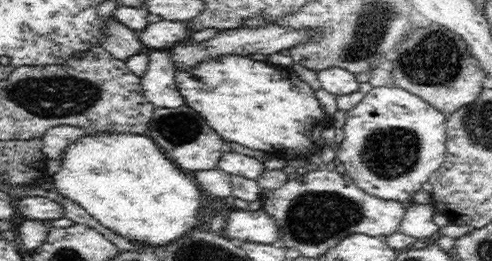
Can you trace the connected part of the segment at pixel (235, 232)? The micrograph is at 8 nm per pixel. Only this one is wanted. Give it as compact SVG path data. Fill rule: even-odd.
M235 210L228 217L223 234L242 243L278 244L281 232L277 222L266 211Z

